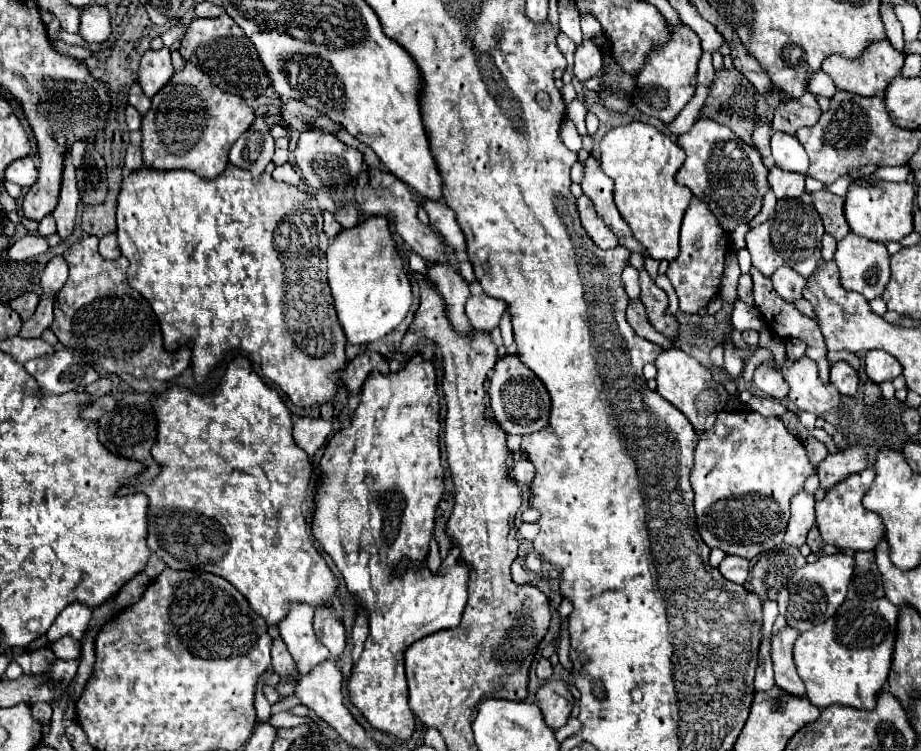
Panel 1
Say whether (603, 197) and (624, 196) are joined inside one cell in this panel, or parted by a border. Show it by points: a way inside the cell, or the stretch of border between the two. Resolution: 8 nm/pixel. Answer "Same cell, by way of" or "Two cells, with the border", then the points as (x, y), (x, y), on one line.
Two cells, with the border (598, 160), (601, 170), (610, 179), (613, 179), (614, 201), (623, 220), (629, 225), (633, 238), (636, 238), (645, 246), (648, 257)

